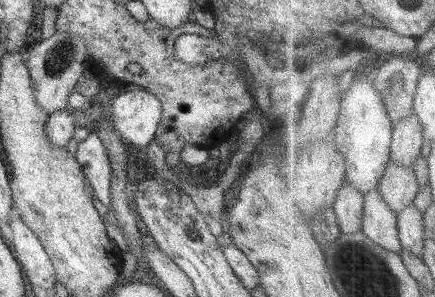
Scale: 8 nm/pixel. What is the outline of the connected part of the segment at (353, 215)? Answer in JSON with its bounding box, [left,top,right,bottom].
[335,183,366,233]

